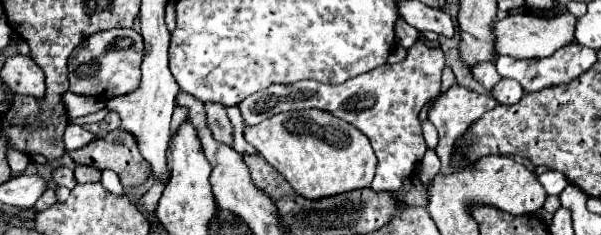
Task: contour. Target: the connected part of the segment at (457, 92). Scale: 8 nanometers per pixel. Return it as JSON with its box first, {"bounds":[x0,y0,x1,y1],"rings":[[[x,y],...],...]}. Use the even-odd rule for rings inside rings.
{"bounds":[429,85,497,173],"rings":[[[455,85],[443,97],[439,97],[439,101],[429,109],[429,119],[435,125],[435,129],[439,131],[439,145],[435,147],[435,151],[437,151],[439,159],[441,159],[441,173],[451,173],[453,171],[449,161],[451,161],[455,141],[463,135],[463,131],[467,131],[467,127],[471,123],[475,123],[483,113],[491,111],[495,105],[497,105],[495,99],[491,99],[487,95],[479,95],[479,93],[475,93],[471,89],[465,89],[461,85]]]}

